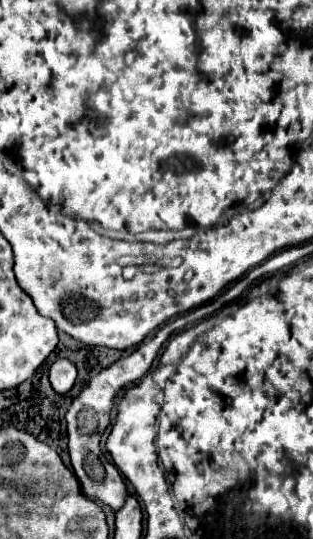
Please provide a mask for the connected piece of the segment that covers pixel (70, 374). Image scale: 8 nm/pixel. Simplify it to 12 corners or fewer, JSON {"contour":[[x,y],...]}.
{"contour":[[68,359],[50,367],[56,393],[66,393],[76,381],[76,367]]}

